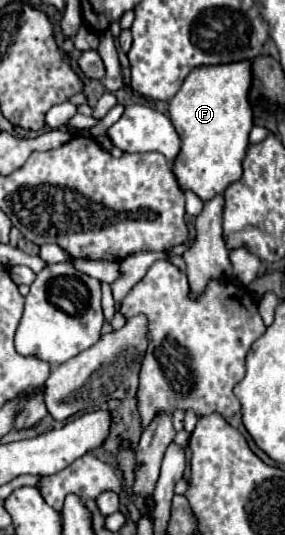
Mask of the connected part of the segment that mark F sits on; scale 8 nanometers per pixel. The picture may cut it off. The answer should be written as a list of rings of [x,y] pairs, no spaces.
[[[250,61],[198,67],[186,77],[174,99],[170,99],[170,121],[182,141],[180,153],[170,167],[178,187],[192,191],[204,203],[222,195],[228,185],[242,177],[242,159],[252,129],[252,109],[248,105],[250,83]]]

